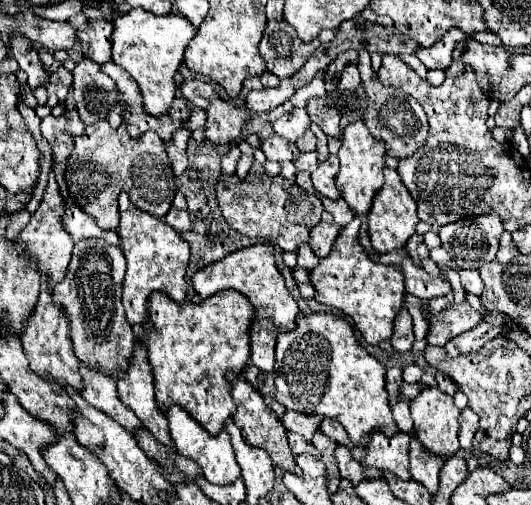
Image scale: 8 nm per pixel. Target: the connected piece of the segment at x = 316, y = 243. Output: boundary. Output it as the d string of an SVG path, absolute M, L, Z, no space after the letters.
M319 222L315 228L311 228L311 242L309 244L319 258L325 258L329 254L339 232L341 232L341 226L333 224L333 222Z

